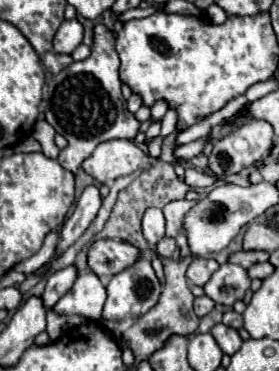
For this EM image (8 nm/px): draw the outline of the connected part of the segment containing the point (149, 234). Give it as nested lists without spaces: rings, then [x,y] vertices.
[[[150,207],[144,213],[144,219],[142,219],[142,231],[144,231],[144,237],[148,241],[149,248],[155,249],[156,243],[160,239],[164,239],[164,235],[166,235],[164,213],[160,209],[156,209],[156,207]]]

